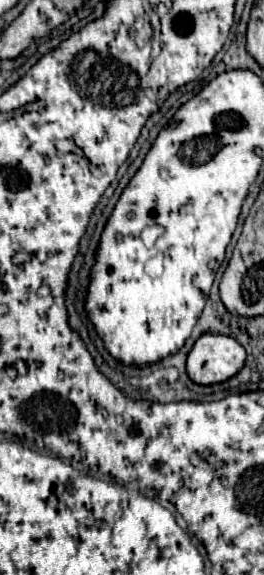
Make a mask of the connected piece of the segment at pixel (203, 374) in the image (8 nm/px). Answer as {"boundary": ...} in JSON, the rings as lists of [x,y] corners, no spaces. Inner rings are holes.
{"boundary":[[[205,332],[187,356],[187,374],[197,384],[223,382],[243,368],[245,356],[245,348],[235,338]]]}

